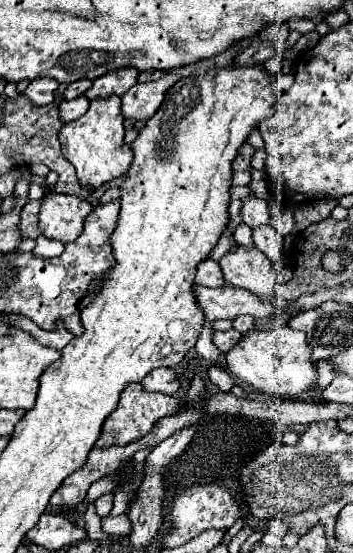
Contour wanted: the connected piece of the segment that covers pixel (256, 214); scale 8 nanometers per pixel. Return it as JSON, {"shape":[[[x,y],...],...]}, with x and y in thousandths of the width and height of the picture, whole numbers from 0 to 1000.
{"shape":[[[725,353],[691,356],[686,360],[686,374],[680,374],[680,392],[708,410],[731,410],[731,407],[759,403],[765,389],[759,389],[754,360],[731,360]]]}

